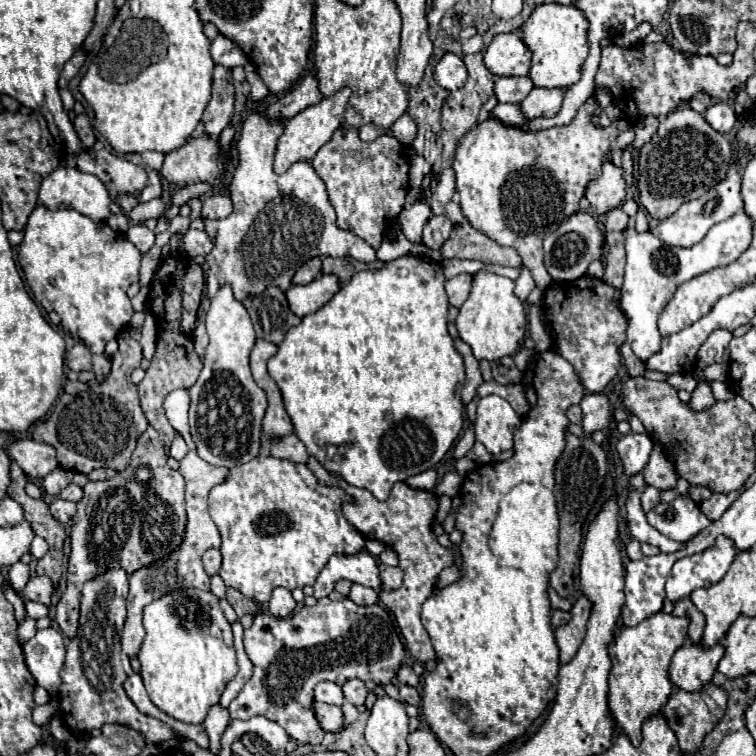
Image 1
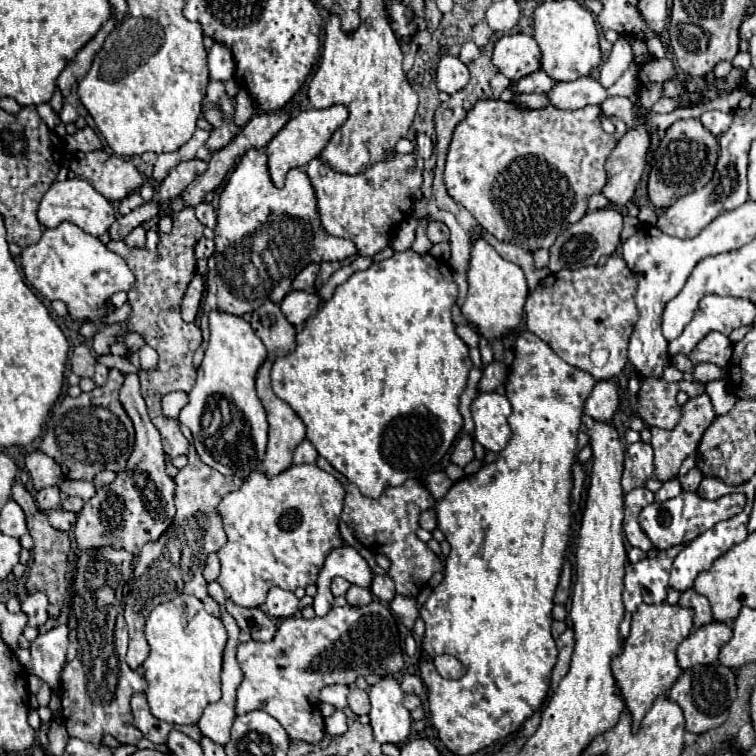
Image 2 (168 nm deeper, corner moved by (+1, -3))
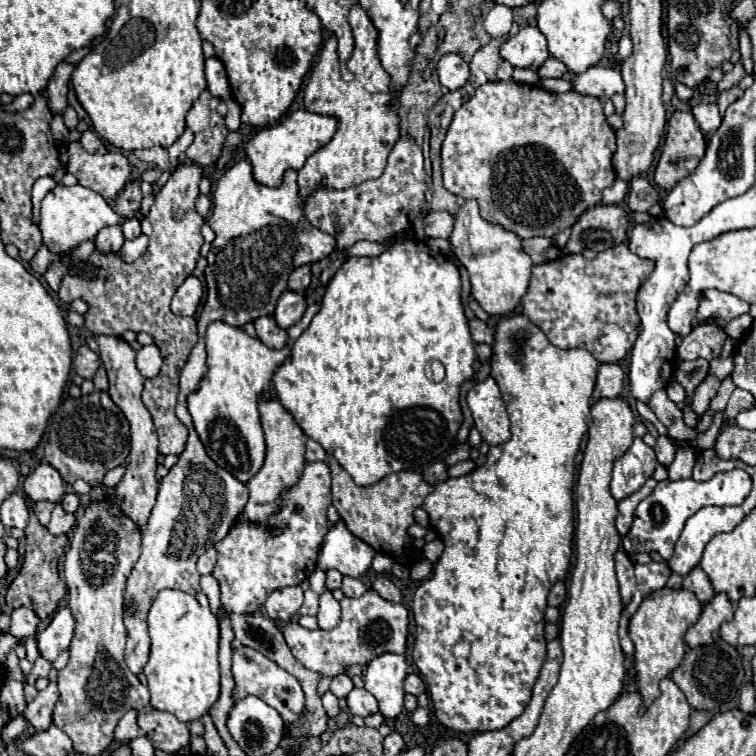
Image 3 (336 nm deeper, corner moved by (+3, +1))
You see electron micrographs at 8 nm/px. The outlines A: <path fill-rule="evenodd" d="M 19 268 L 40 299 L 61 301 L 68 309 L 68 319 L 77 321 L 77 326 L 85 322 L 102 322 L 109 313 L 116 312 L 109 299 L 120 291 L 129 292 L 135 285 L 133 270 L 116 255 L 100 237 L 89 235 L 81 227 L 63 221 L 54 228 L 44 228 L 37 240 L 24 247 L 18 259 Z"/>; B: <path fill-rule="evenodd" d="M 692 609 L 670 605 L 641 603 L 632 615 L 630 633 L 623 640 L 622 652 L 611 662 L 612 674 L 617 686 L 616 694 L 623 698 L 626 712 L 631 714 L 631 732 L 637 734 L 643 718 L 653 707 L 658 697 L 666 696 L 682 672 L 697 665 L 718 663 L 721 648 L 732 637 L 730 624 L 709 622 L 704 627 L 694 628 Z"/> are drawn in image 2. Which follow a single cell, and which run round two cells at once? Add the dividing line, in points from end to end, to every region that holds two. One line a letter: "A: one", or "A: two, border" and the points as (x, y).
A: one
B: two, border (694, 628), (676, 647), (676, 663), (682, 671)

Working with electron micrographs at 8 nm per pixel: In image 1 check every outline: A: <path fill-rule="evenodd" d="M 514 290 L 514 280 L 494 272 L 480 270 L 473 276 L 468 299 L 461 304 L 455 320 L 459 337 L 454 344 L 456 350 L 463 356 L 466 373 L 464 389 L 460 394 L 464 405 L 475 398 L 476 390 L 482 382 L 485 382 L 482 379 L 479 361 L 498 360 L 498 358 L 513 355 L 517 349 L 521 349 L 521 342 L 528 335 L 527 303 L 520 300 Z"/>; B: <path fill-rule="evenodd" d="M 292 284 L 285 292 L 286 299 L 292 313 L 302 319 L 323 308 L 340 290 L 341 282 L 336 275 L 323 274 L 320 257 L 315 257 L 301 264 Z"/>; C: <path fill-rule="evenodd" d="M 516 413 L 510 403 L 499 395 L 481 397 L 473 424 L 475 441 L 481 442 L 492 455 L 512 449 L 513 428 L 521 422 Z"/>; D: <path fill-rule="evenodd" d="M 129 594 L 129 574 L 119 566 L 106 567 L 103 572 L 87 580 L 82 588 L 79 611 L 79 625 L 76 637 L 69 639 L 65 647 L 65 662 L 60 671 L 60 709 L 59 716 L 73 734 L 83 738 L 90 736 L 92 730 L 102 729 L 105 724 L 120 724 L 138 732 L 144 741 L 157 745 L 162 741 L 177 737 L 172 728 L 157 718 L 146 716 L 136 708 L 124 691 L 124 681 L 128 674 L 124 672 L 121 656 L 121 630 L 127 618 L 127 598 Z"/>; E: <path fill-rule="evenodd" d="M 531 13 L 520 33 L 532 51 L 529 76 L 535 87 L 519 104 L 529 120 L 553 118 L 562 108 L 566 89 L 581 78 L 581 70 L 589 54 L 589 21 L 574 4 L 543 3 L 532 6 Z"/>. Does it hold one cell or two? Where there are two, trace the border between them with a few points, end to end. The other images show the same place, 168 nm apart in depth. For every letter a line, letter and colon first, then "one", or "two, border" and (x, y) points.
A: two, border (459, 336), (471, 348), (473, 355), (479, 360)
B: two, border (321, 272), (309, 283), (293, 285)
C: one
D: one
E: two, border (535, 87), (563, 87), (565, 89)

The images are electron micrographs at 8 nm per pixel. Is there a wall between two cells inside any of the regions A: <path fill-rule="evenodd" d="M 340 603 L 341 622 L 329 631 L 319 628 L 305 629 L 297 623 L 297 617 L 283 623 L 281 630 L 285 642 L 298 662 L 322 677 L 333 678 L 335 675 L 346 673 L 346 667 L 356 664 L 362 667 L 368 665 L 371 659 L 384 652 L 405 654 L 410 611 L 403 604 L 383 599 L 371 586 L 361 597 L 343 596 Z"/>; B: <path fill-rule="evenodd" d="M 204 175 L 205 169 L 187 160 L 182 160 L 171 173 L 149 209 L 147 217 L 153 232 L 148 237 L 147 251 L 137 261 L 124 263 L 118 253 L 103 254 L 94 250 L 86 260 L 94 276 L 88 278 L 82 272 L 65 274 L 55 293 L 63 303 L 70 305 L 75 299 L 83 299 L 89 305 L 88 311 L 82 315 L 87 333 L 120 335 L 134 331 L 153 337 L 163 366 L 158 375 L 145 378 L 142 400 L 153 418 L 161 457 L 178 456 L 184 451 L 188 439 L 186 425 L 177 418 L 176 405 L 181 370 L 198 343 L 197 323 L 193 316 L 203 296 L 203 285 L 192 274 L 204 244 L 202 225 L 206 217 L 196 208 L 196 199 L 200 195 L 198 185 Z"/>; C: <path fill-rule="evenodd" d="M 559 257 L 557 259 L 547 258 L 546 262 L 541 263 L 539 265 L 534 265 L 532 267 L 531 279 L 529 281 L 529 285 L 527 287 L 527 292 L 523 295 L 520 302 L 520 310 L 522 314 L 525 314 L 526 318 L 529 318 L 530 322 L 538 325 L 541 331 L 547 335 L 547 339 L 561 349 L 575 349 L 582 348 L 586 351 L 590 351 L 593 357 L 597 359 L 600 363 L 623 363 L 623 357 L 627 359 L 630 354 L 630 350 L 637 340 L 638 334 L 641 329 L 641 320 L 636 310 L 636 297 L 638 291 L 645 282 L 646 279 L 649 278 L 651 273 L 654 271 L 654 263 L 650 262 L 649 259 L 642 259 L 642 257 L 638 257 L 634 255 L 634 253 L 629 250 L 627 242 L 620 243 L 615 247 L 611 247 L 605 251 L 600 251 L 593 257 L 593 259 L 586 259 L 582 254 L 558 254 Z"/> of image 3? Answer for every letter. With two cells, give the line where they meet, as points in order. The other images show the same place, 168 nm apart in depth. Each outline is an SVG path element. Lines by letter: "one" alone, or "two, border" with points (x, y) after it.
A: one
B: two, border (191, 273), (176, 289), (170, 300), (169, 308), (174, 314), (192, 316)
C: one

